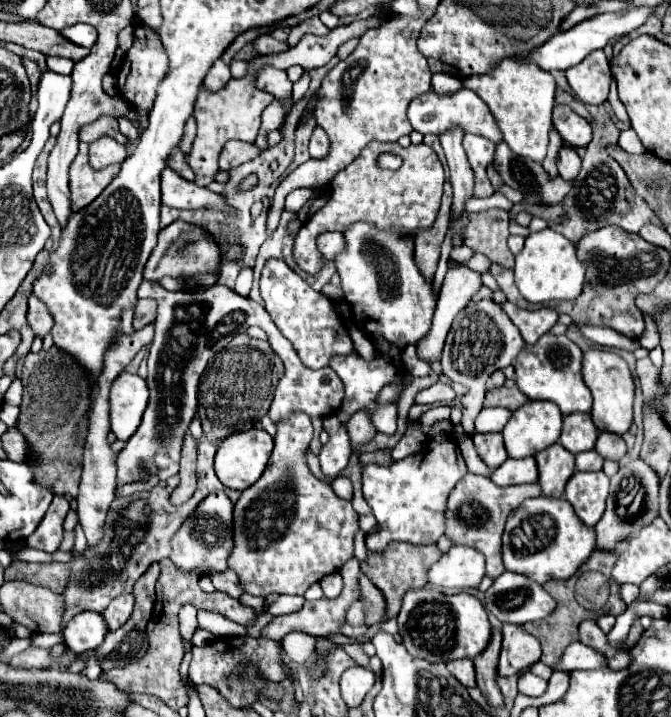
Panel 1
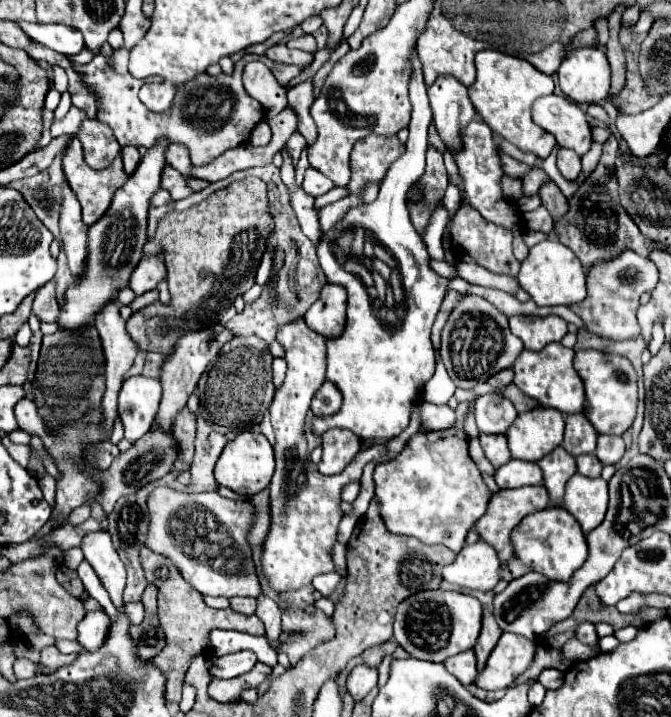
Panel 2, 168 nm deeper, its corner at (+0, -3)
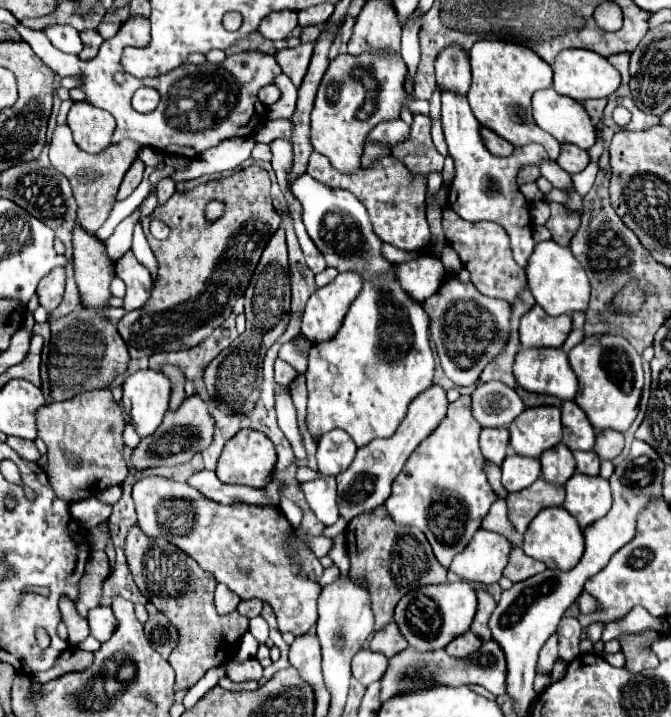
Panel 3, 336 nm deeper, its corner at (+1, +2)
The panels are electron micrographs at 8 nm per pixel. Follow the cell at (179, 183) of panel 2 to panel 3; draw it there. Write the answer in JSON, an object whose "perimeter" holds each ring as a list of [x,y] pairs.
{"perimeter":[[[165,177],[165,179],[161,179],[159,181],[159,185],[157,185],[157,197],[159,197],[159,205],[161,203],[165,203],[173,193],[175,193],[175,181],[171,179],[171,177]]]}

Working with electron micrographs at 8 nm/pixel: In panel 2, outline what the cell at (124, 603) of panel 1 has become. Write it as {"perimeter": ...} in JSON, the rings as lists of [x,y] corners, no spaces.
{"perimeter":[[[142,602],[126,604],[126,614],[128,614],[128,618],[130,618],[132,624],[142,622],[142,618],[144,618],[144,606],[142,606]]]}

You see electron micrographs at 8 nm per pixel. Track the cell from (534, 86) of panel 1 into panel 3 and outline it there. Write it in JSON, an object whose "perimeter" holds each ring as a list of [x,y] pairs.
{"perimeter":[[[477,41],[471,47],[469,57],[473,81],[467,99],[481,125],[493,129],[497,135],[501,135],[515,147],[539,143],[545,147],[549,159],[557,159],[561,143],[547,131],[539,129],[531,115],[531,95],[539,89],[551,87],[551,67],[541,61],[541,57],[537,57],[537,53],[533,53],[531,49],[505,41]]]}

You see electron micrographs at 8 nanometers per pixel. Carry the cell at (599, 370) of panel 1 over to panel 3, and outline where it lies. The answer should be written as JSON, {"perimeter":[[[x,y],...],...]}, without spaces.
{"perimeter":[[[619,335],[585,337],[569,351],[569,363],[579,377],[579,393],[575,403],[585,411],[591,425],[599,431],[627,431],[637,417],[637,407],[643,389],[641,355]]]}

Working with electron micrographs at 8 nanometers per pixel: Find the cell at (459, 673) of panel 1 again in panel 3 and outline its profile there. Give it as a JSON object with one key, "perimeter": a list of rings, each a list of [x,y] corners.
{"perimeter":[[[469,631],[469,633],[465,633],[463,637],[453,639],[453,641],[445,647],[445,651],[447,651],[451,657],[465,659],[465,657],[469,657],[469,655],[477,653],[477,649],[479,649],[479,647],[481,647],[481,639]]]}

